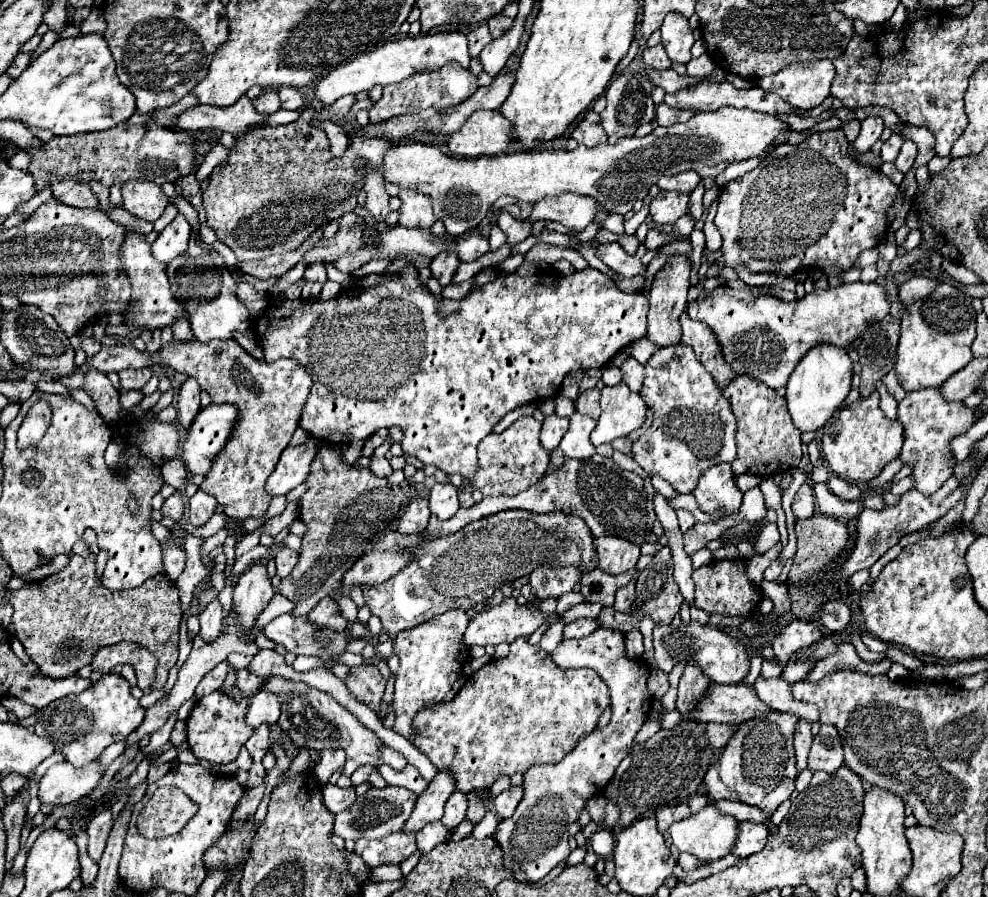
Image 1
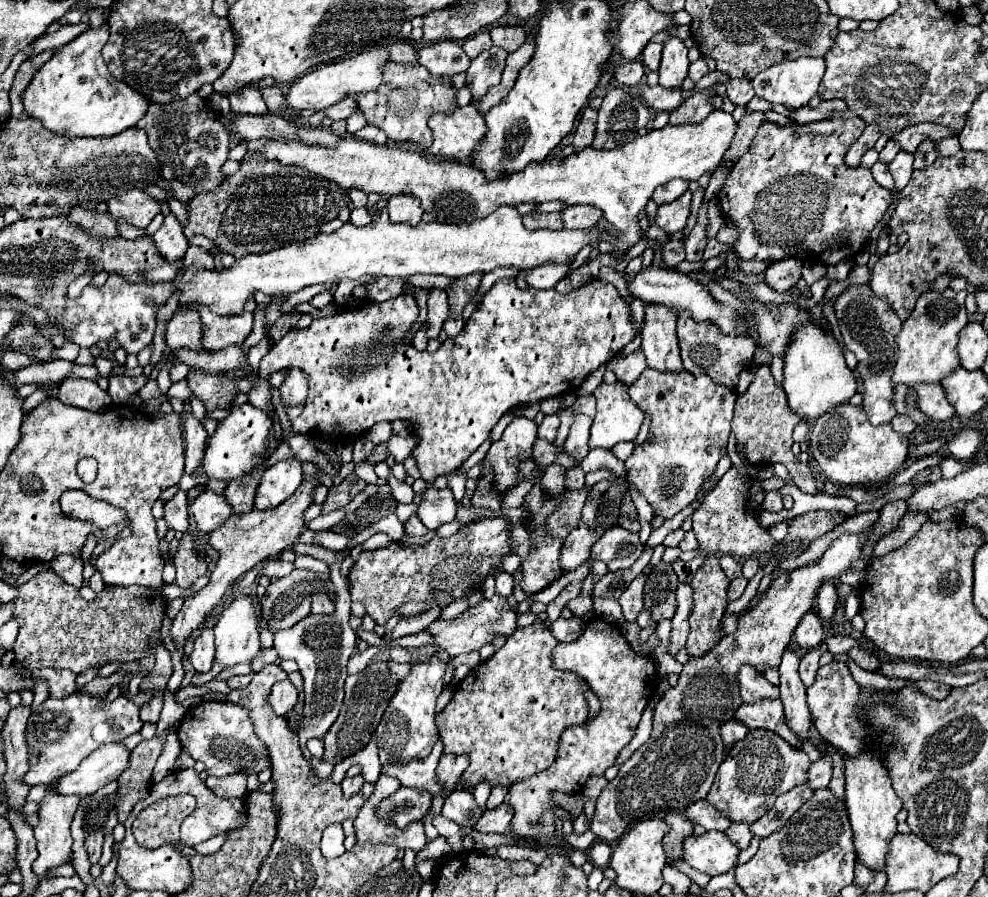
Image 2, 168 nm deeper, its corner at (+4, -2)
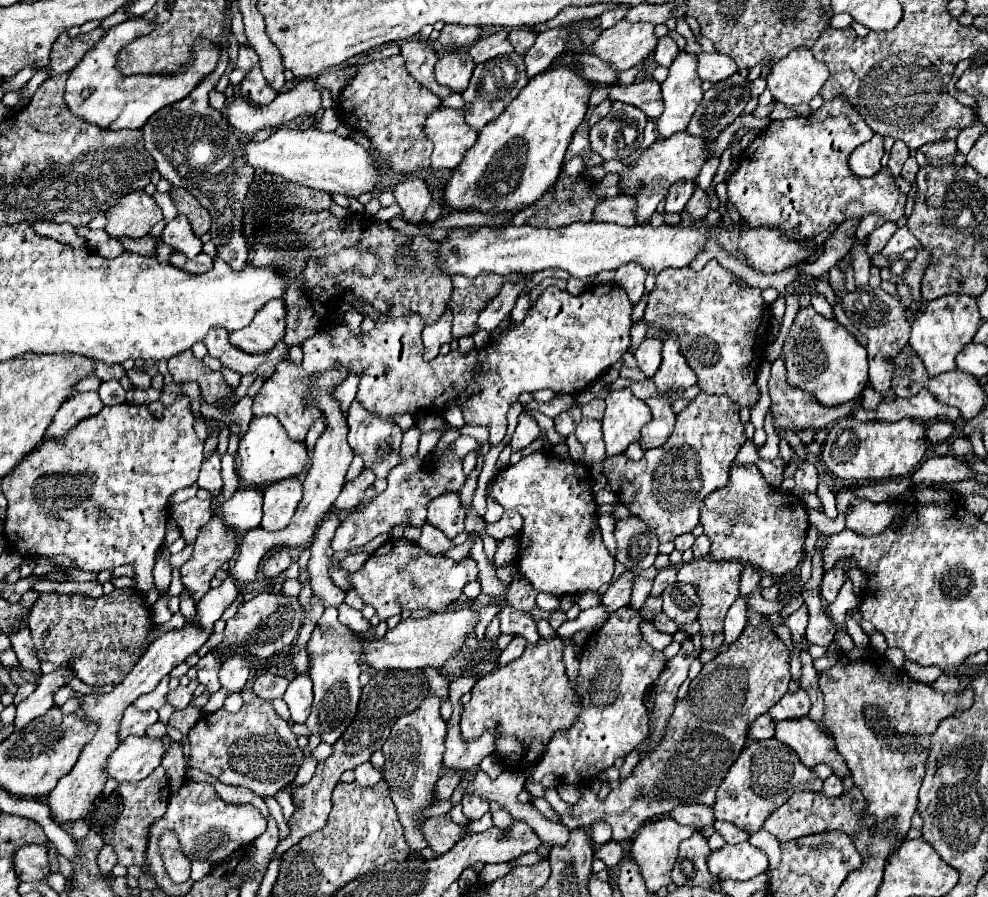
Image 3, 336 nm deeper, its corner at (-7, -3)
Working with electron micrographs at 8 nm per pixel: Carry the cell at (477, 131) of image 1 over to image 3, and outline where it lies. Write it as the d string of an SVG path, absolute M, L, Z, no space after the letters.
M437 108L425 120L425 134L433 140L431 168L457 168L467 150L477 142L477 132L465 122L465 110Z

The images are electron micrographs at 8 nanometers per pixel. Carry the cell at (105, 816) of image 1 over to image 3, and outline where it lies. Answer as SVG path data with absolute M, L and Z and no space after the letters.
M103 846L101 852L99 852L99 856L97 856L97 866L99 866L101 874L103 874L103 876L109 876L109 874L111 874L111 868L113 868L115 864L117 864L117 856L115 856L113 848L111 848L111 846Z

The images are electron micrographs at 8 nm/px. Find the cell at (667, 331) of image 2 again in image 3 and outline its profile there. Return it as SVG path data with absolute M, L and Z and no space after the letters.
M667 334L663 340L663 362L653 376L653 382L657 390L669 392L669 390L679 390L697 384L697 376L687 364L685 356L681 354L679 348L679 338L677 334Z

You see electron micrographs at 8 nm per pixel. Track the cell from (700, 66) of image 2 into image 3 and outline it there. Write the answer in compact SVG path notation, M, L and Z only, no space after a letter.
M701 52L697 58L699 58L697 72L699 72L701 80L709 80L715 84L715 82L721 82L737 72L735 62L729 56L723 56L719 52L715 52L715 54Z

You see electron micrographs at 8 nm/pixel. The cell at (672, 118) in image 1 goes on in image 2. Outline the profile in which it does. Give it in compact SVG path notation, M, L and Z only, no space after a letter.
M706 87L702 91L696 91L690 99L686 99L678 109L670 113L672 125L684 125L684 123L702 123L712 111L712 95L718 95L714 87Z

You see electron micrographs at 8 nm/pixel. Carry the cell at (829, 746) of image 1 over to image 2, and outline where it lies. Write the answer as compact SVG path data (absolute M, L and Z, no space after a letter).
M820 757L808 769L808 785L812 789L824 789L824 787L828 787L830 777L832 777L832 761L828 757Z

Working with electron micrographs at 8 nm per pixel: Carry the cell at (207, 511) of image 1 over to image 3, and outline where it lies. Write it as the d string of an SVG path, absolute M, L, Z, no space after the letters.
M239 488L229 500L221 502L219 514L235 534L243 534L261 524L261 504L263 492L259 488Z

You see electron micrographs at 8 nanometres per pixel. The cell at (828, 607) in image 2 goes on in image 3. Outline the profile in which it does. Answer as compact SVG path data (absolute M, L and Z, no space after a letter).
M833 566L831 570L825 572L819 592L821 592L821 596L823 596L823 600L825 600L827 604L831 604L831 602L837 598L837 592L839 592L839 588L843 586L845 578L847 578L847 576L845 576L845 570L843 570L841 566Z

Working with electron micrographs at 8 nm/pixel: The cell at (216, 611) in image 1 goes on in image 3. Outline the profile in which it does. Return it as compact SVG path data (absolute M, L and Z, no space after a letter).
M213 652L205 654L205 656L197 662L197 680L207 686L207 692L209 692L209 694L215 694L215 692L221 688L219 678L217 678L219 668L221 668L219 654L213 654Z

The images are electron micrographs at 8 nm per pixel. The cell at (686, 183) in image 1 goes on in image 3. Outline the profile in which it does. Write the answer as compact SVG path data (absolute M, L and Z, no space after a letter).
M689 180L675 182L665 198L665 212L683 212L693 190L695 190L695 182L689 182Z

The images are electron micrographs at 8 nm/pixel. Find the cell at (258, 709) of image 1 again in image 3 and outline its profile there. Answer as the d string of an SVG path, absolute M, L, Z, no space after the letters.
M307 674L297 676L295 680L289 682L289 688L283 696L291 710L291 720L293 722L305 722L309 712L311 712L311 702L313 702L313 684Z

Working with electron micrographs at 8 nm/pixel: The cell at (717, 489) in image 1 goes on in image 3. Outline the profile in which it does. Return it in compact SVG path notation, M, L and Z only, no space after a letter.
M755 464L731 468L729 484L703 500L701 524L711 540L709 554L713 560L737 560L769 572L775 578L793 572L805 554L805 536L809 528L805 502L769 486Z

